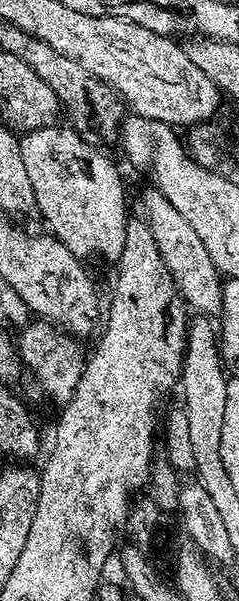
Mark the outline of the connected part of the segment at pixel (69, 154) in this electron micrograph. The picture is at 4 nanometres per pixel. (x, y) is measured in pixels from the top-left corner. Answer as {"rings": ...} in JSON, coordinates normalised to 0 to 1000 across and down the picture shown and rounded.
{"rings":[[[209,208],[84,226],[96,276],[130,301],[151,349],[172,351],[201,383],[331,433],[427,424],[481,434],[515,421],[523,393],[523,311],[490,278],[385,245],[343,220],[285,208]]]}

